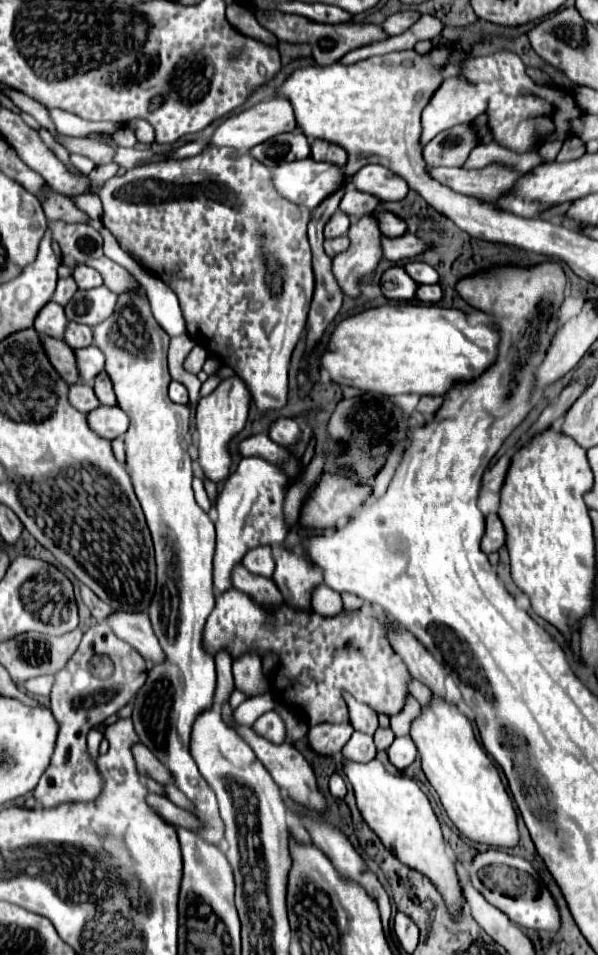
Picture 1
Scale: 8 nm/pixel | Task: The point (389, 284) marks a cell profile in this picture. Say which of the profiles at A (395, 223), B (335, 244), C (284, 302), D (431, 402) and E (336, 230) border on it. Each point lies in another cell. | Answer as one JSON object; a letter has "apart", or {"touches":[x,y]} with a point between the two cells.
{"A":"apart","B":"apart","C":"apart","D":"apart","E":"apart"}

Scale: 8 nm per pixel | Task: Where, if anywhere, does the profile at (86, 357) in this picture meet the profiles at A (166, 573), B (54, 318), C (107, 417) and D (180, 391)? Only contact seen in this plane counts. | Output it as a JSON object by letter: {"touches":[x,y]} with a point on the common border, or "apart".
{"A":{"touches":[104,354]},"B":"apart","C":"apart","D":"apart"}

